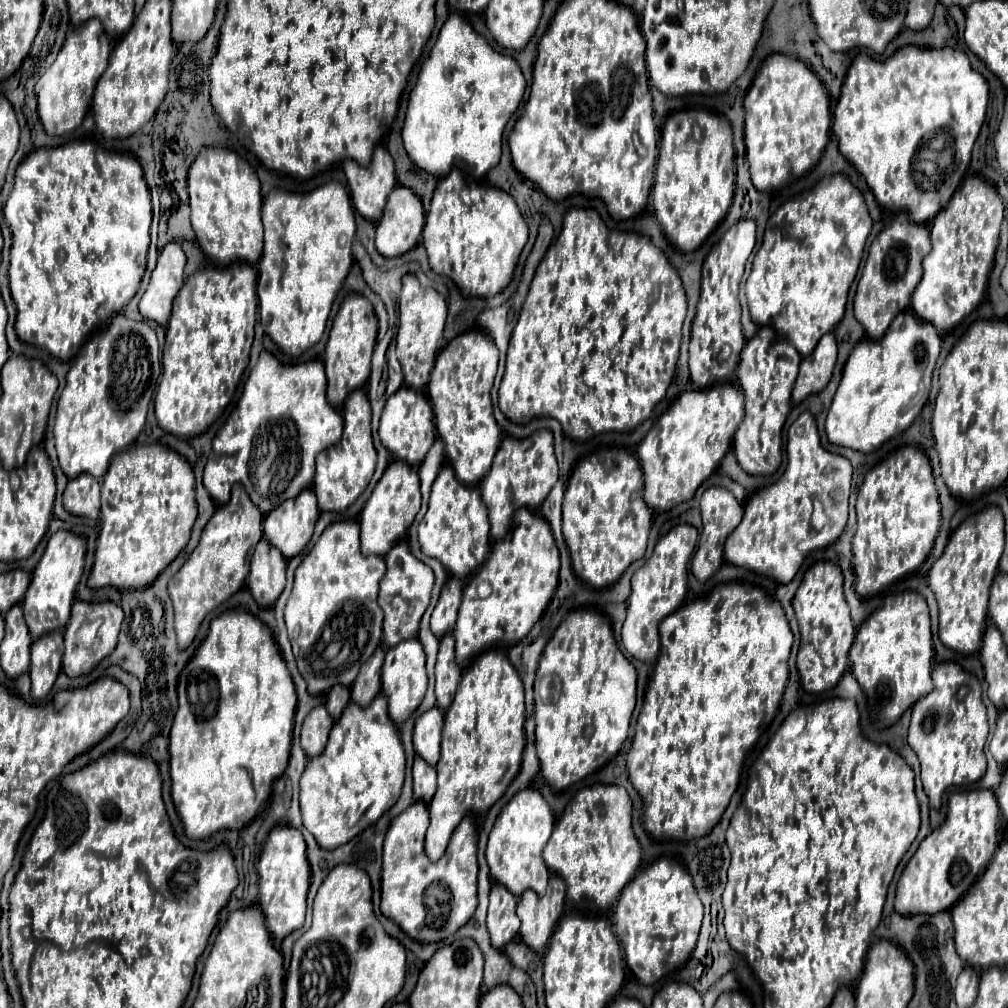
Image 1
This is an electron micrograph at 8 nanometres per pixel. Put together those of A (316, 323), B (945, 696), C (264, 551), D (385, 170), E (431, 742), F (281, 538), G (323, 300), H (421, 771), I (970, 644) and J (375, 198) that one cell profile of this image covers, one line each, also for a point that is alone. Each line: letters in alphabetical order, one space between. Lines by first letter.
A G
B
C
D J
E
F
H
I

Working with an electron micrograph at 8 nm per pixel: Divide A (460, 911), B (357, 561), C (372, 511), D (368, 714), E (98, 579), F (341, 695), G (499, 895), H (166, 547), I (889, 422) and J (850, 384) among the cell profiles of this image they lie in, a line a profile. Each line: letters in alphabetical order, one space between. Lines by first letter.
A
B
C
D
E H
F
G
I J

